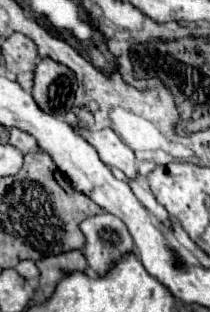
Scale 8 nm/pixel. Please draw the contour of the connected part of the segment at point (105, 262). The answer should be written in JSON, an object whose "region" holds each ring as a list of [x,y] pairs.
{"region":[[[100,212],[92,218],[82,220],[80,230],[86,238],[84,256],[92,272],[98,276],[104,274],[116,258],[134,248],[132,236],[128,234],[124,222],[108,212]]]}

